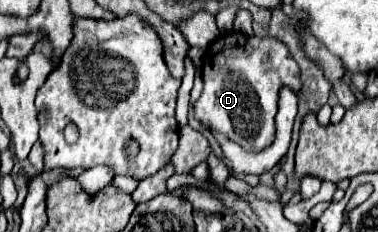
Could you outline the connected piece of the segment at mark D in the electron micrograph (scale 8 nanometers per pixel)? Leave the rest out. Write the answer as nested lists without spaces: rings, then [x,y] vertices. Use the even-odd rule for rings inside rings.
[[[229,31],[219,35],[203,55],[203,93],[195,103],[195,119],[201,121],[205,127],[211,127],[223,135],[227,135],[231,141],[241,145],[247,151],[261,151],[269,147],[275,139],[275,115],[277,115],[277,101],[281,87],[289,87],[293,93],[301,91],[301,79],[299,79],[299,67],[295,59],[289,55],[289,49],[285,43],[277,41],[275,37],[255,37],[245,35],[239,31]]]

